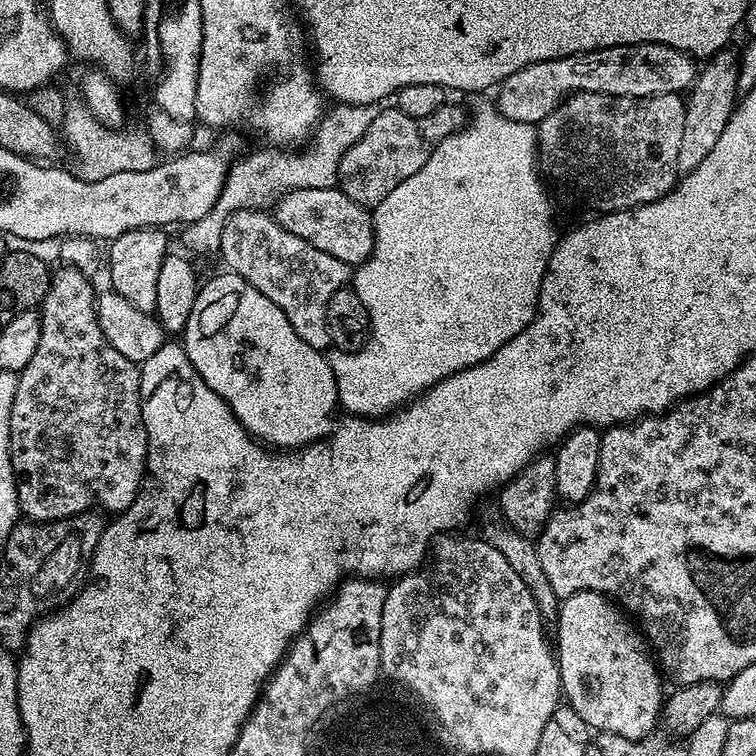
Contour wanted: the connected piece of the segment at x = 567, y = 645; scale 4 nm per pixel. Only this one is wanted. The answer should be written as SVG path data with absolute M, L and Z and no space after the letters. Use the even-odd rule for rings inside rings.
M579 592L573 596L565 596L560 600L560 611L556 613L554 627L556 627L556 636L554 632L554 655L560 665L560 687L567 707L573 708L582 718L582 722L586 722L589 729L596 732L622 734L622 738L630 738L631 740L642 740L646 736L653 735L655 728L652 727L658 724L662 716L662 692L660 696L662 676L658 671L657 661L654 659L645 637L638 631L637 625L609 597L603 596L601 592Z

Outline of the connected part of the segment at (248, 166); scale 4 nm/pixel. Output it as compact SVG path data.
M337 103L332 107L327 109L326 115L316 126L314 135L307 141L301 156L292 156L296 154L288 150L264 150L268 152L256 152L245 160L239 159L233 163L231 166L236 172L229 168L228 175L232 180L227 177L222 186L224 212L228 214L228 208L233 208L235 212L243 208L264 210L284 193L299 188L337 187L342 158L350 146L354 146L358 138L366 134L366 126L374 122L377 109L370 104Z

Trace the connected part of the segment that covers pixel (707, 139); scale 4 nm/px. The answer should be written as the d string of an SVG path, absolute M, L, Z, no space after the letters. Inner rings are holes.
M732 50L717 52L707 61L708 64L699 69L696 81L687 89L686 122L682 125L682 143L678 149L678 173L683 174L694 170L706 154L714 148L714 142L718 142L718 134L726 130L726 122L730 118L733 109L738 103L740 87L740 57Z

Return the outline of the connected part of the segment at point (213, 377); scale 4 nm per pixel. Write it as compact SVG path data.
M221 271L221 276L204 280L190 311L189 320L182 331L184 352L190 358L194 370L230 406L240 419L240 424L257 440L276 450L295 450L332 434L334 420L332 411L337 411L336 383L328 356L321 349L306 346L298 338L298 330L290 326L290 318L266 298L246 278L237 272Z

